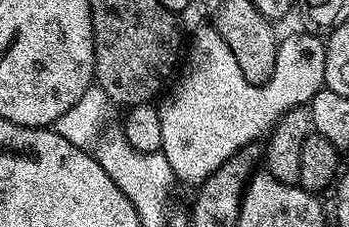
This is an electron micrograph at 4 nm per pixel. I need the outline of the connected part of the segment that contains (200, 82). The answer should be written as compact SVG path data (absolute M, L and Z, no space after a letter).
M210 24L203 25L195 34L191 37L191 50L186 50L185 59L187 55L187 66L183 69L183 74L179 77L179 82L175 86L170 86L168 95L164 101L161 101L159 105L159 114L161 115L161 143L163 148L161 150L163 158L169 162L169 164L176 167L181 167L187 172L187 177L192 183L198 183L204 181L209 175L213 175L213 171L217 171L217 167L221 167L226 161L229 160L234 153L246 150L247 144L250 141L255 141L259 136L262 138L265 134L268 134L275 128L275 124L278 123L279 117L285 115L285 111L289 111L293 107L298 105L307 105L313 99L313 95L317 95L319 89L324 88L325 81L325 61L326 61L326 44L322 36L316 35L314 32L306 31L307 33L295 33L288 39L287 45L285 41L285 48L281 47L277 51L277 63L273 67L273 75L263 85L254 85L249 83L249 79L245 79L245 75L241 75L241 67L237 67L237 59L233 59L233 51L229 51L229 43L225 43L225 39L221 39L221 35Z

